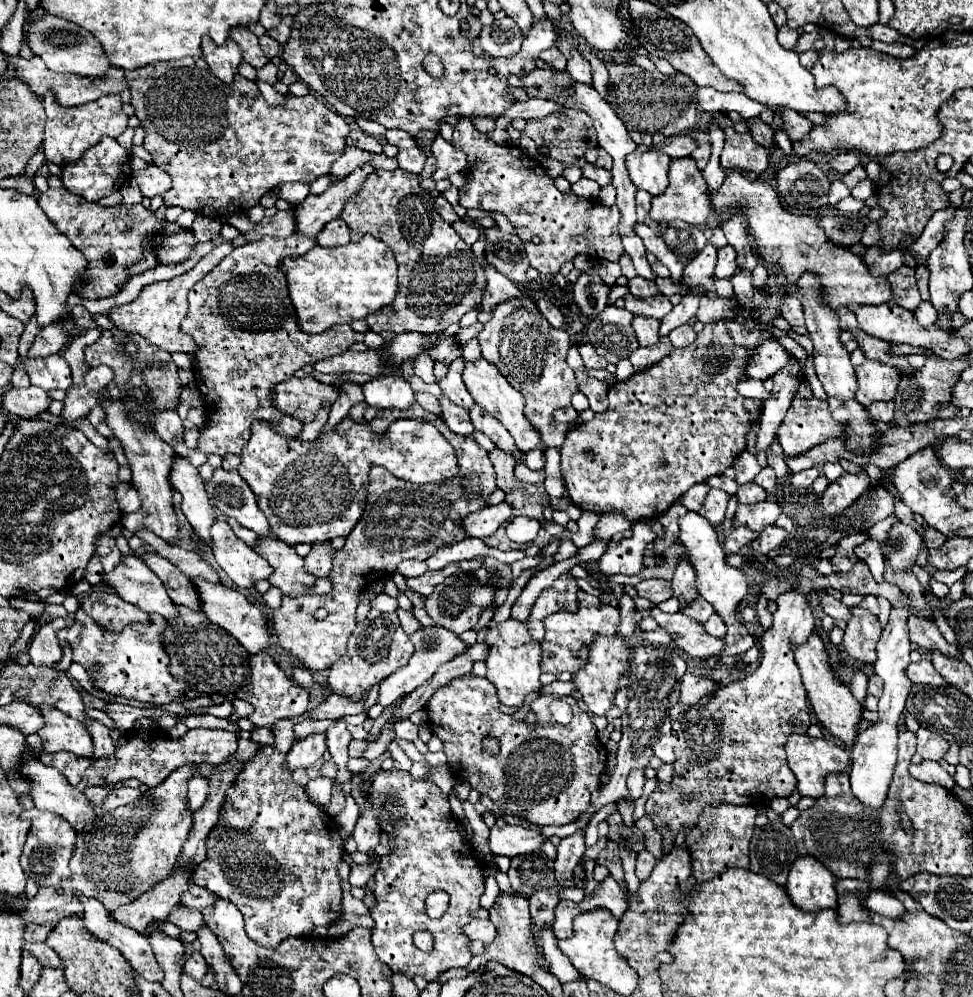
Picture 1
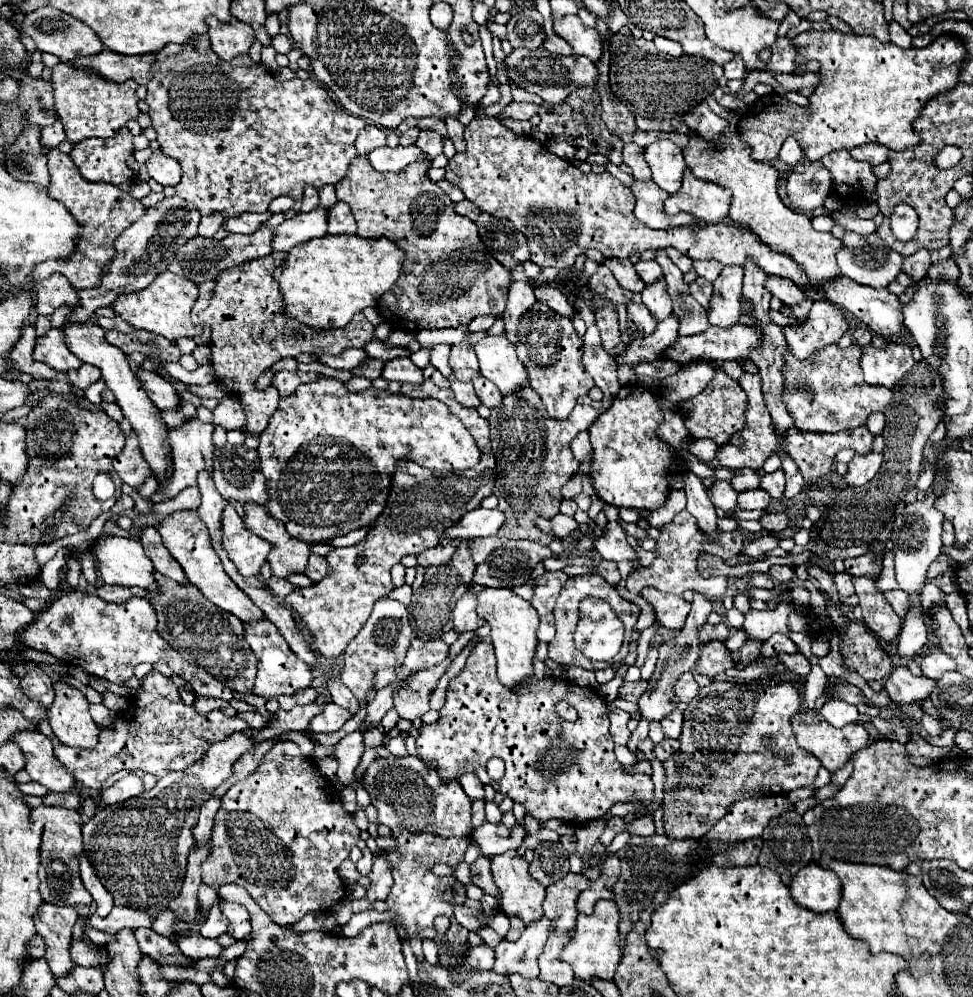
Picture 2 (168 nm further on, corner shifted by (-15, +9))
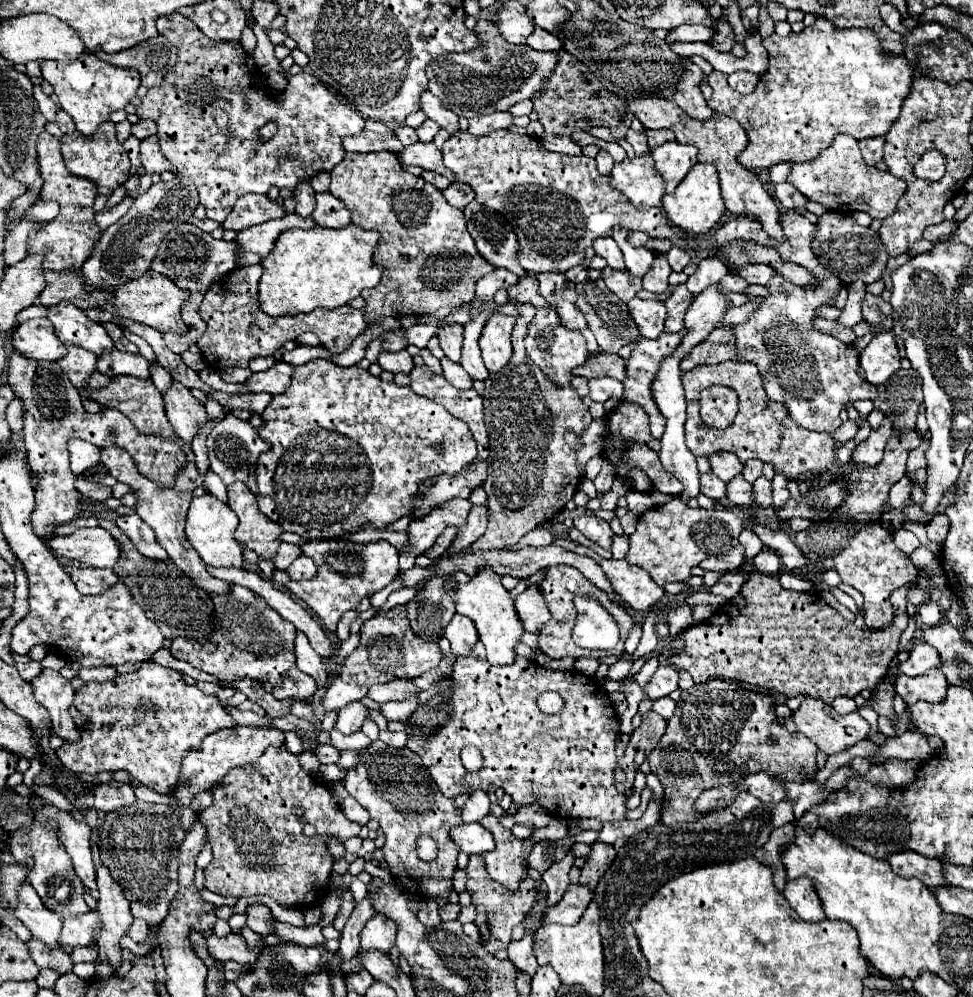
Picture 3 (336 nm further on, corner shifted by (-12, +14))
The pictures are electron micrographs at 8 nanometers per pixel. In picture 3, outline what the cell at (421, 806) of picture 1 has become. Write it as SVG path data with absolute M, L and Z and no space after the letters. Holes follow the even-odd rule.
M374 740L370 746L362 748L358 752L358 762L356 766L346 770L346 778L344 778L344 786L348 790L348 794L352 798L356 798L368 812L372 818L376 818L380 822L380 828L384 830L386 836L386 844L382 848L386 862L392 870L392 876L414 896L418 898L434 898L438 902L438 906L446 904L448 892L452 890L452 874L456 870L456 856L460 852L460 848L456 848L456 844L450 838L450 828L460 824L460 810L454 806L454 800L446 798L434 784L432 776L428 776L428 770L424 766L408 766L408 768L390 768L390 748L388 744L384 744L382 740ZM420 832L430 834L436 844L438 844L438 858L432 862L424 862L416 856L416 836Z

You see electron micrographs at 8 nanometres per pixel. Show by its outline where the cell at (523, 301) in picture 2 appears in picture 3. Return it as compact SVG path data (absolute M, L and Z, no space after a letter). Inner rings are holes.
M518 304L520 318L512 332L514 354L510 362L500 370L492 372L484 382L484 422L490 436L490 456L488 456L488 478L482 488L488 494L488 528L472 550L492 550L516 544L524 534L536 526L552 520L582 482L582 472L578 470L576 454L572 446L566 444L566 432L574 432L580 442L582 432L590 426L592 416L582 404L582 398L572 386L556 388L532 364L526 354L524 338L530 320L534 320L534 306Z

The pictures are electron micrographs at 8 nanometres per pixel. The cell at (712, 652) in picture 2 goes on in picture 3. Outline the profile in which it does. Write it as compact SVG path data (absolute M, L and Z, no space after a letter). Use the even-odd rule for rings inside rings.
M752 572L750 580L744 584L744 606L728 600L724 606L716 608L714 614L700 624L694 624L680 632L684 646L674 650L670 662L676 668L688 670L696 684L722 678L722 680L738 680L752 686L760 686L766 690L774 690L786 698L796 698L800 694L812 696L832 704L832 700L840 694L856 696L862 690L874 690L882 676L888 672L890 662L898 654L900 634L908 626L906 618L906 602L904 596L912 589L909 584L892 592L892 606L898 608L896 620L888 628L879 630L860 630L853 622L844 620L832 606L828 606L818 594L800 594L792 590L784 590L778 582L778 576L766 576L760 572Z

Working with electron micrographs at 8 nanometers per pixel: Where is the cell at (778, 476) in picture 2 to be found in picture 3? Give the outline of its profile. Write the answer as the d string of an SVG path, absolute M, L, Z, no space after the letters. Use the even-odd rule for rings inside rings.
M760 476L752 486L754 486L754 504L758 508L770 508L772 506L772 486L770 486L770 482L764 476Z

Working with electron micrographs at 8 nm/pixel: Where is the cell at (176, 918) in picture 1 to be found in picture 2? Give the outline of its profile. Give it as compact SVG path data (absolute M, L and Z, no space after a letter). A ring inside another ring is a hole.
M219 899L217 905L229 921L229 927L227 927L229 935L233 935L235 939L243 939L245 935L249 935L249 931L251 931L249 913L241 905L235 905L235 903L229 903L229 901L223 901L223 899Z

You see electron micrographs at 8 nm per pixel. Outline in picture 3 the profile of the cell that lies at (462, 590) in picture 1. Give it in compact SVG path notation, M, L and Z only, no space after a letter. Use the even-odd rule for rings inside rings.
M456 614L450 620L450 624L444 630L444 636L450 640L454 656L468 656L468 652L472 652L474 644L478 642L478 632L476 632L472 620L468 620L460 614Z

